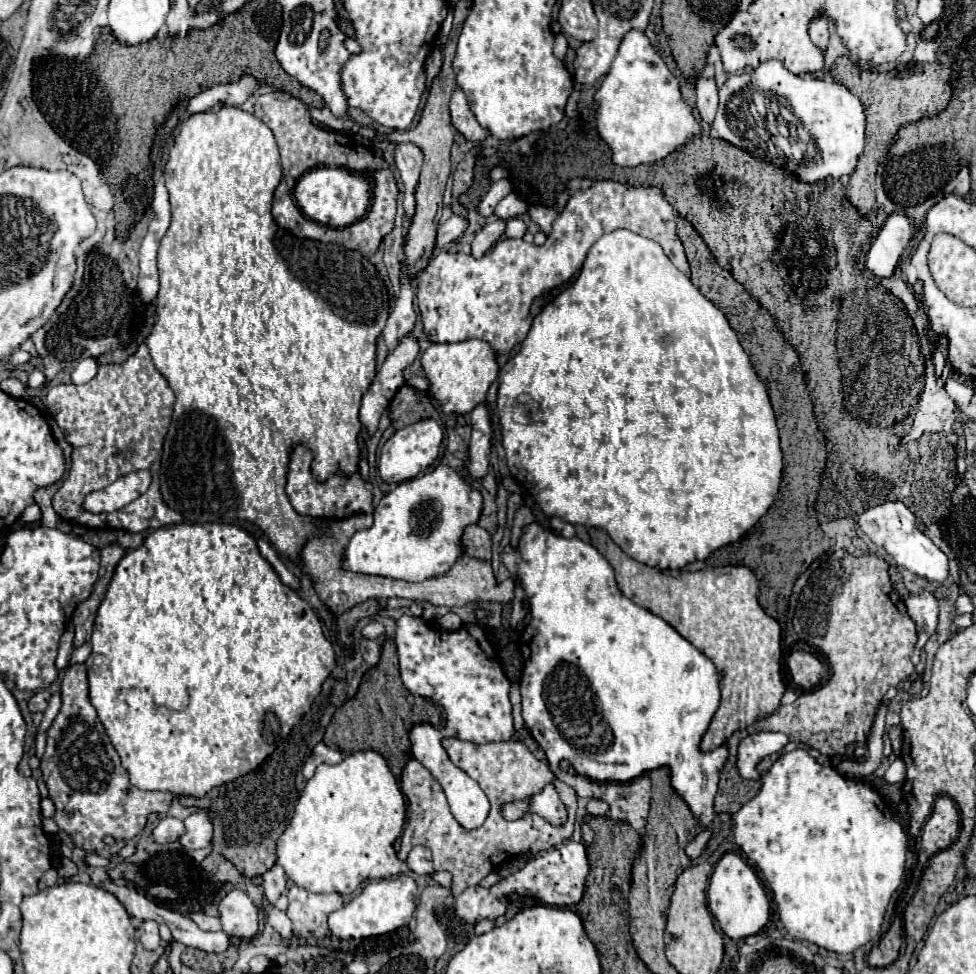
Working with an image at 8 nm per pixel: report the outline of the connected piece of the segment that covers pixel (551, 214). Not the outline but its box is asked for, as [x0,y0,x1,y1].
[528,205,558,235]

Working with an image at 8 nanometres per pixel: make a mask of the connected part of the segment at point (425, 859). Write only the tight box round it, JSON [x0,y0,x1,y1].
[406,845,434,875]

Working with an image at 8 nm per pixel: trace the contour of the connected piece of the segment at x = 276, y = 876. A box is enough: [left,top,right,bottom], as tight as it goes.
[262,865,286,903]

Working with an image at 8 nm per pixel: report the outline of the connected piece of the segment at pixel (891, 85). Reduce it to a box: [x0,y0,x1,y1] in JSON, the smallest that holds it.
[830,39,960,221]

